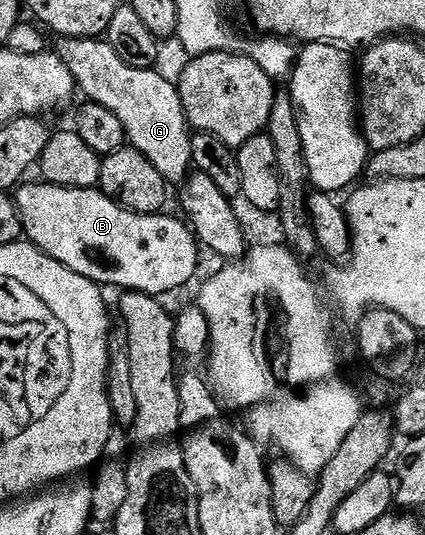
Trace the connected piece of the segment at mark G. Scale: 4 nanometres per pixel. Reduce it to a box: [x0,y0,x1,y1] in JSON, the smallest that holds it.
[59,38,193,184]

